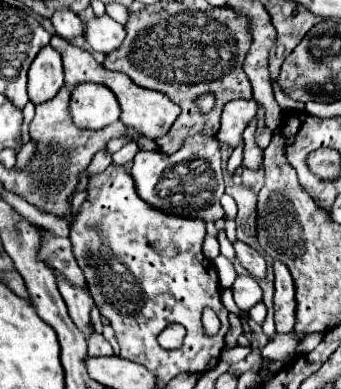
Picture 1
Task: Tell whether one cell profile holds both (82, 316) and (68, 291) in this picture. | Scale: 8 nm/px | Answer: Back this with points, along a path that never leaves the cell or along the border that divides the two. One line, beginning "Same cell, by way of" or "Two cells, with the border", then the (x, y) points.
Same cell, by way of (75, 303)

